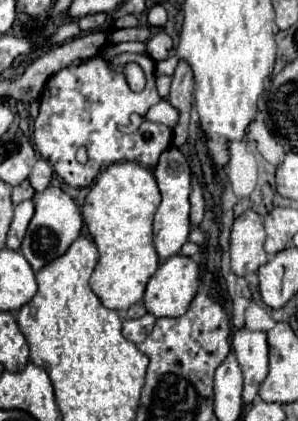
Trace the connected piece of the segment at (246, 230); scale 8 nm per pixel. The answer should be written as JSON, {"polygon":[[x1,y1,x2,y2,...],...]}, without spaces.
{"polygon":[[245,211,235,219,231,229,231,269,235,275,245,277,249,273,257,273,257,269,267,263,269,257,263,243,263,219,255,211]]}

